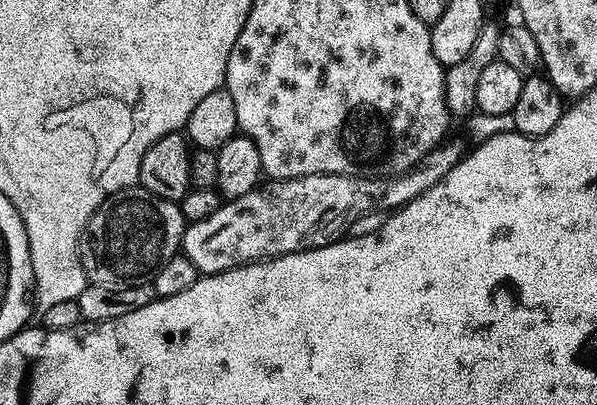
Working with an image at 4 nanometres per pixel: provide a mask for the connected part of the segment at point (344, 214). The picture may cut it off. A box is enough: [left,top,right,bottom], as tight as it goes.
[181,142,463,275]

